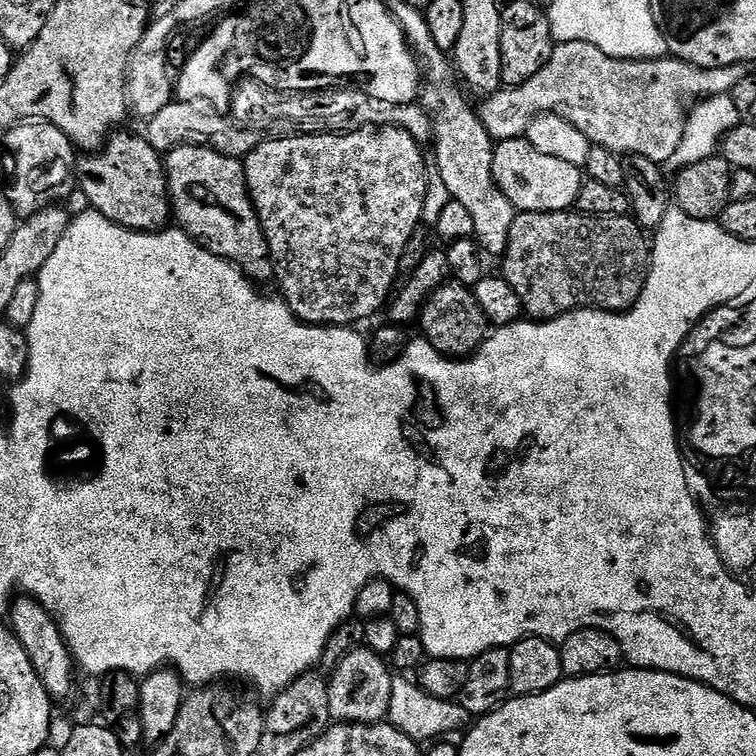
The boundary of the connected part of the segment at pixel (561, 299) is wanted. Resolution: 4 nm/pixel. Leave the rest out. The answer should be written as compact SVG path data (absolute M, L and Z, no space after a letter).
M579 210L567 212L522 212L512 229L512 243L502 257L502 275L524 302L524 311L539 322L553 320L565 312L595 308L597 312L626 312L633 308L648 281L652 263L650 240L645 229L627 216L585 216Z

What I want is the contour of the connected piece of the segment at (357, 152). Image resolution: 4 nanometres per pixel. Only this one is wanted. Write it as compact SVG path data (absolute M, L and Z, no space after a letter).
M395 123L373 124L370 128L360 128L357 132L341 132L339 134L284 134L281 140L261 139L260 145L243 157L244 173L248 179L248 193L252 196L252 205L260 219L266 242L270 246L272 263L276 265L275 279L280 280L280 292L288 309L305 324L321 326L356 326L359 320L368 320L376 311L387 305L401 275L400 259L407 243L421 227L424 219L424 203L428 189L428 173L430 164L424 161L421 141L405 130L397 128Z

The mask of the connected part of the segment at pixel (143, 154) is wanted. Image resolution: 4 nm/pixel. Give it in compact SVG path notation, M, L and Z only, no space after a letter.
M117 131L103 148L85 155L79 161L80 188L84 191L85 198L92 203L89 204L91 211L101 212L106 219L118 226L129 228L132 232L159 232L167 229L173 210L168 191L165 157L157 152L154 146L150 146L150 142L143 135L131 136L124 131Z

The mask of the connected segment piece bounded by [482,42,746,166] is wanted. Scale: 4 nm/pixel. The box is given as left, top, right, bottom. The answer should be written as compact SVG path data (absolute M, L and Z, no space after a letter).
M590 42L556 44L552 57L546 62L546 66L542 66L542 70L538 70L538 74L534 74L534 78L522 82L517 88L501 87L499 92L483 101L484 129L496 142L518 140L527 133L528 127L538 116L567 116L574 126L578 126L578 130L582 130L582 134L586 134L593 146L623 154L628 158L635 155L645 156L655 164L664 166L671 161L678 146L682 146L690 106L695 105L698 98L722 96L741 87L746 80L744 71L746 68L742 64L725 68L699 68L671 55L661 56L659 60L623 60L598 50L598 46Z

